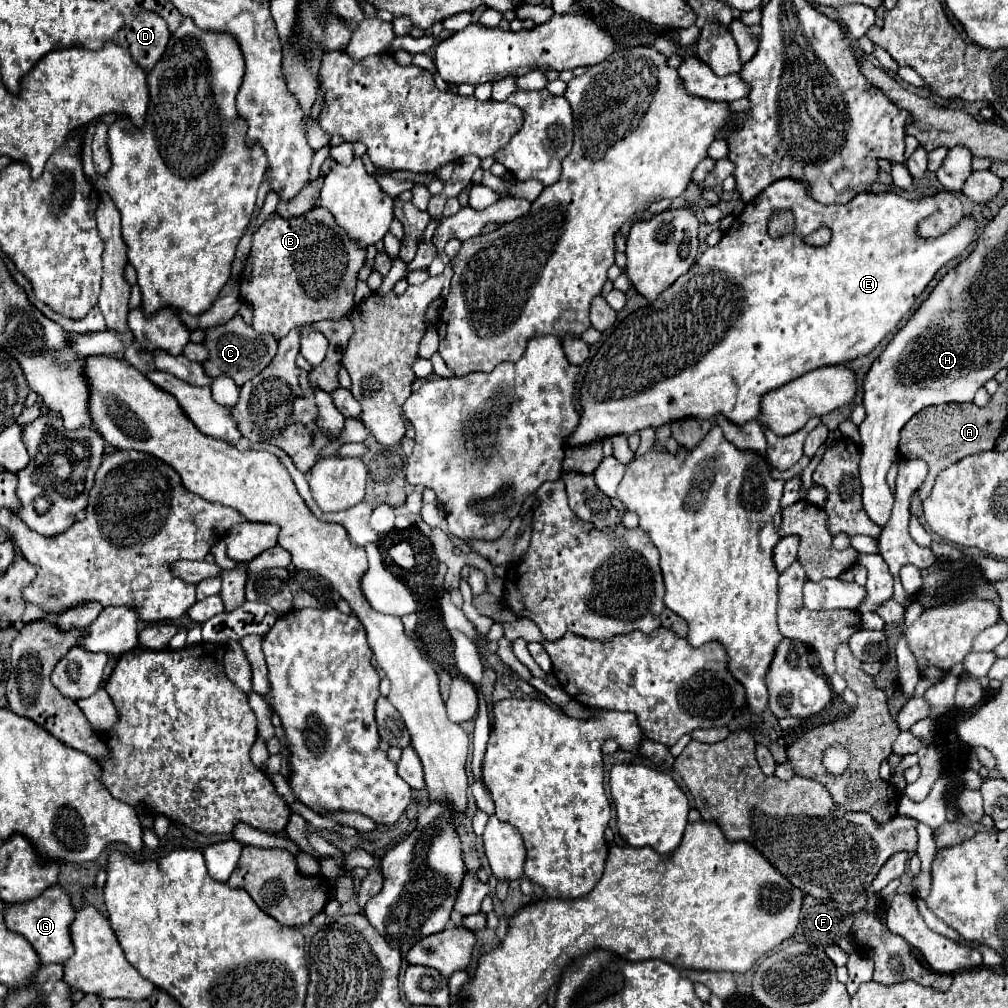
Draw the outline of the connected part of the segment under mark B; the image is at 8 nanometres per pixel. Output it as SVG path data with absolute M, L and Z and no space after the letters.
M313 207L301 217L281 219L277 213L271 213L265 223L253 233L253 245L247 259L247 265L239 279L239 289L243 301L253 307L253 323L257 333L271 333L275 339L283 339L291 327L303 323L317 323L325 319L343 319L355 307L355 285L357 273L365 265L367 251L359 247L355 239L339 227L333 215L323 207Z

